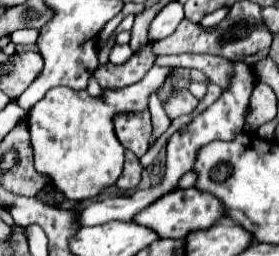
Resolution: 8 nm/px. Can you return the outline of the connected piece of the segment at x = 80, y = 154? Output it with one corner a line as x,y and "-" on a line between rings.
154,65
146,77
134,85
128,85
124,89
106,91
102,99
90,97
86,91
72,91
68,87
54,87
50,89
28,113
28,129
32,135
32,147
34,147
34,165
40,173
46,173
52,177
54,187
66,195
68,201
84,201
96,197
102,189
116,183
116,179
122,173
124,165
124,147
116,139
113,117
122,111
144,111
148,109
148,97
152,93
158,93
158,89
164,85
166,77
170,77
174,67
158,67

